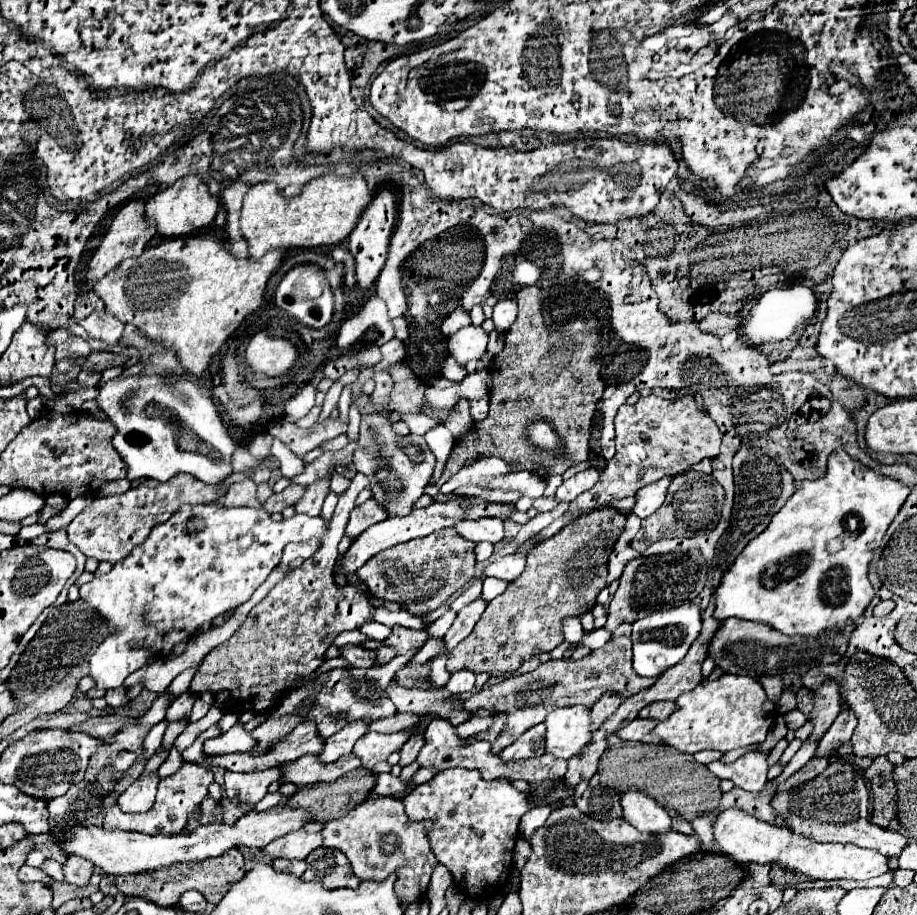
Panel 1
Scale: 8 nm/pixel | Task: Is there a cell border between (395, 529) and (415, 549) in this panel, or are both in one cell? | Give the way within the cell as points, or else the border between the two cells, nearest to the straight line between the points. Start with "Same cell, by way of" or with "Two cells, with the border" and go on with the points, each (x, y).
Two cells, with the border (355, 575), (372, 556), (379, 554), (382, 550), (393, 548), (398, 544), (403, 544), (416, 538), (425, 538), (444, 528), (455, 527)

